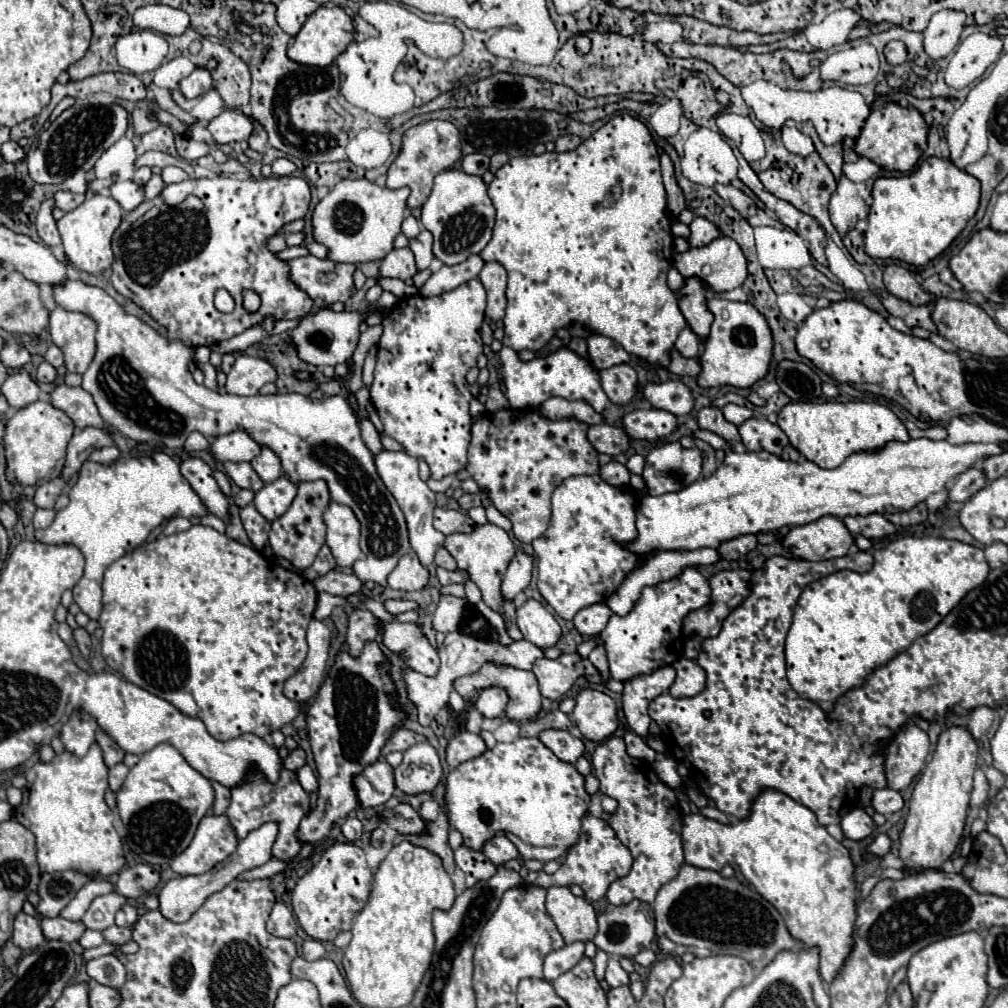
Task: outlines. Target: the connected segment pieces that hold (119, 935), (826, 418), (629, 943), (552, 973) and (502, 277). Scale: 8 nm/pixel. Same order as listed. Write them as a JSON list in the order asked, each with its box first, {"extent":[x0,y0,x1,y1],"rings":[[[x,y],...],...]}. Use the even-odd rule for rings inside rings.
[{"extent":[104,926,132,944],"rings":[[[110,926],[104,932],[106,942],[114,942],[114,944],[126,944],[132,940],[132,930],[130,928],[118,928],[118,926]]]},{"extent":[776,402,910,468],"rings":[[[790,402],[778,412],[776,424],[798,452],[820,468],[838,468],[852,452],[884,448],[888,440],[910,440],[898,416],[876,402]]]},{"extent":[594,900,656,958],"rings":[[[632,900],[630,904],[616,906],[612,910],[606,910],[604,914],[598,914],[598,934],[594,936],[596,948],[614,954],[614,956],[626,956],[634,958],[640,950],[650,948],[656,940],[656,918],[650,908],[650,904],[642,900]]]},{"extent":[544,942,584,982],"rings":[[[584,942],[568,944],[560,950],[554,950],[544,960],[544,978],[548,982],[556,980],[560,974],[572,970],[584,958]]]},{"extent":[478,262,508,322],"rings":[[[486,262],[478,278],[488,294],[486,316],[494,322],[502,320],[506,310],[506,282],[508,282],[508,274],[504,272],[504,266],[496,262]]]}]

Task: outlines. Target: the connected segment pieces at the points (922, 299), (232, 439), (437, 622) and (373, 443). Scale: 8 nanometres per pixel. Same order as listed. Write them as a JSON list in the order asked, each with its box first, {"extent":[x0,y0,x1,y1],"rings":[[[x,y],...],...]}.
[{"extent":[884,264,934,306],"rings":[[[898,264],[886,266],[886,270],[884,270],[884,286],[886,286],[886,290],[890,294],[894,294],[896,298],[908,300],[914,306],[934,300],[934,296],[924,292],[922,286],[918,286],[918,282],[912,276],[912,272],[902,268],[902,266],[898,266]]]},{"extent":[210,432,260,462],"rings":[[[230,432],[216,436],[210,442],[210,452],[218,462],[250,462],[260,454],[260,444],[248,436],[248,432]]]},{"extent":[434,596,468,632],"rings":[[[442,596],[440,604],[434,612],[434,628],[438,632],[454,632],[460,628],[460,620],[464,620],[464,608],[468,608],[468,598],[456,598],[456,596]]]},{"extent":[360,418,384,454],"rings":[[[362,418],[360,428],[362,428],[362,440],[364,440],[364,444],[370,448],[370,452],[372,452],[372,454],[382,452],[384,446],[382,446],[382,442],[380,442],[380,434],[378,434],[378,430],[374,428],[374,424],[372,424],[370,420]]]}]

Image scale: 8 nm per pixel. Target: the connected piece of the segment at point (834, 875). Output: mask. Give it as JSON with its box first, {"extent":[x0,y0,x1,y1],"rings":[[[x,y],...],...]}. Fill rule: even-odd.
{"extent":[682,790,856,984],"rings":[[[764,790],[754,800],[750,818],[730,826],[702,814],[684,816],[682,844],[684,858],[692,866],[716,872],[726,864],[740,866],[756,892],[782,914],[790,934],[806,948],[820,950],[820,978],[830,984],[840,974],[854,940],[856,872],[848,848],[816,822],[810,808],[794,802],[784,792]]]}

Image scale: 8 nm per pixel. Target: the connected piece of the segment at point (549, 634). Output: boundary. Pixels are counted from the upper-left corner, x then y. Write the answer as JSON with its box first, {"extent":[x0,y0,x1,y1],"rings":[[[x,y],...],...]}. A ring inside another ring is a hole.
{"extent":[518,598,560,648],"rings":[[[528,598],[518,608],[518,628],[524,634],[524,640],[532,642],[538,648],[550,648],[560,638],[560,624],[546,610],[546,606],[534,598]]]}

